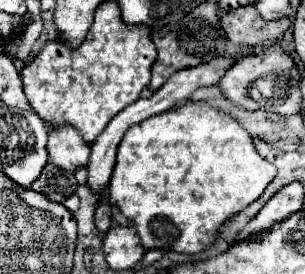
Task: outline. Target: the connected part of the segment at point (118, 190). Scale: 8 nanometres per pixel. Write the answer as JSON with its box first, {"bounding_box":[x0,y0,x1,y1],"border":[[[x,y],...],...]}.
{"bounding_box":[108,102,276,254],"border":[[[186,102],[168,112],[146,118],[124,134],[118,146],[116,168],[108,186],[108,198],[112,206],[112,218],[120,226],[136,228],[146,250],[160,248],[196,254],[206,250],[222,222],[254,202],[274,180],[274,176],[276,166],[256,152],[252,136],[236,118],[208,104]]]}

